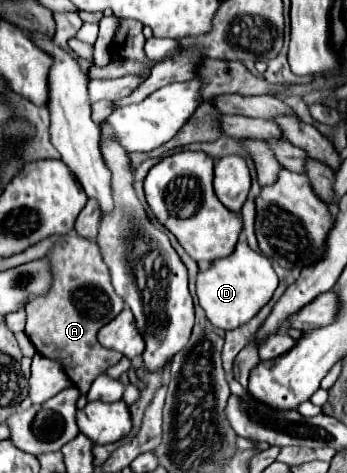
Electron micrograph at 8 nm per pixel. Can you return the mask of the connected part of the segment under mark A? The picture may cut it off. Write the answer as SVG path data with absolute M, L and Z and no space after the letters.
M88 200L74 224L74 230L80 236L66 234L62 240L58 238L52 250L46 254L54 272L50 292L26 304L26 336L42 356L60 362L66 376L82 394L88 392L96 376L100 376L108 366L116 364L122 358L120 352L108 350L96 340L96 332L124 308L124 300L112 288L108 266L100 258L100 246L92 242L98 234L98 226L100 208L96 200Z

